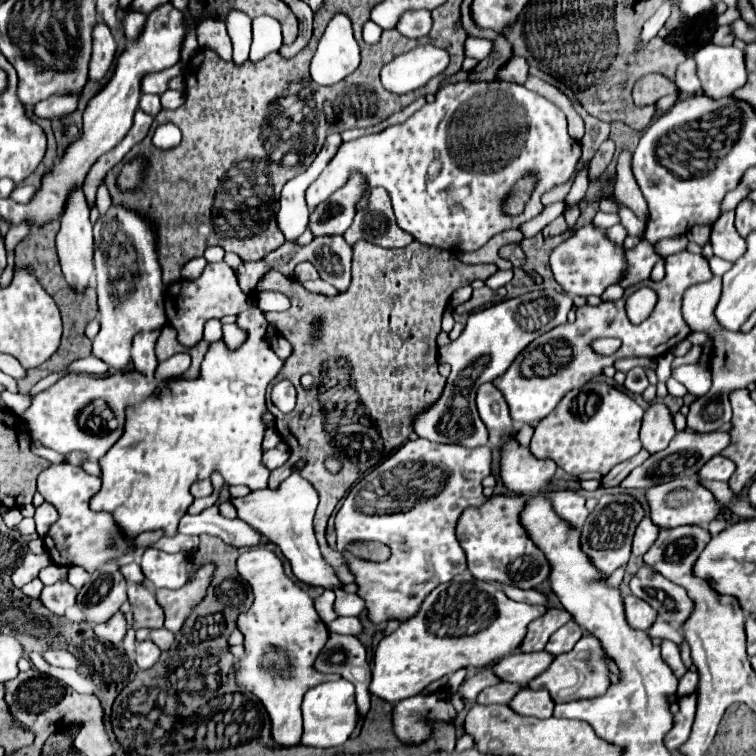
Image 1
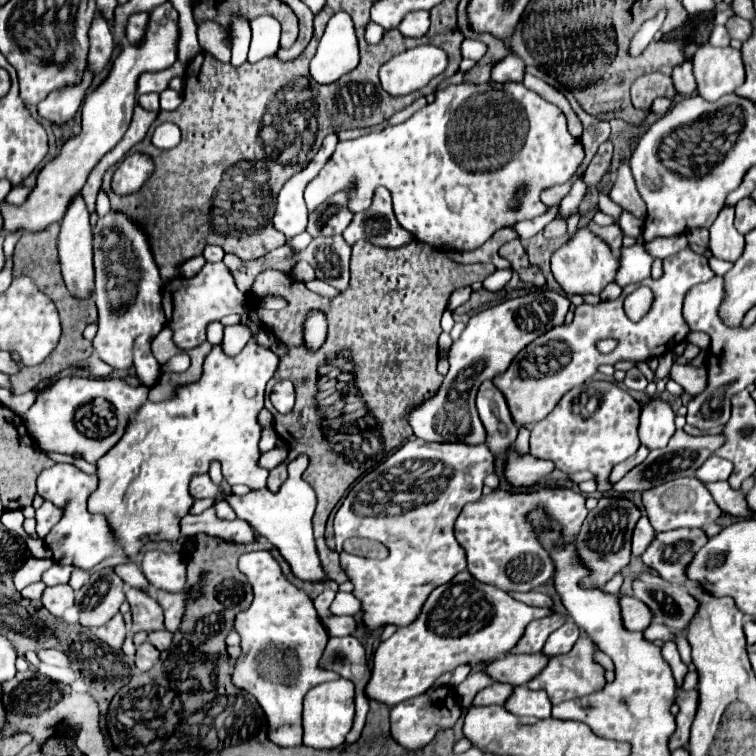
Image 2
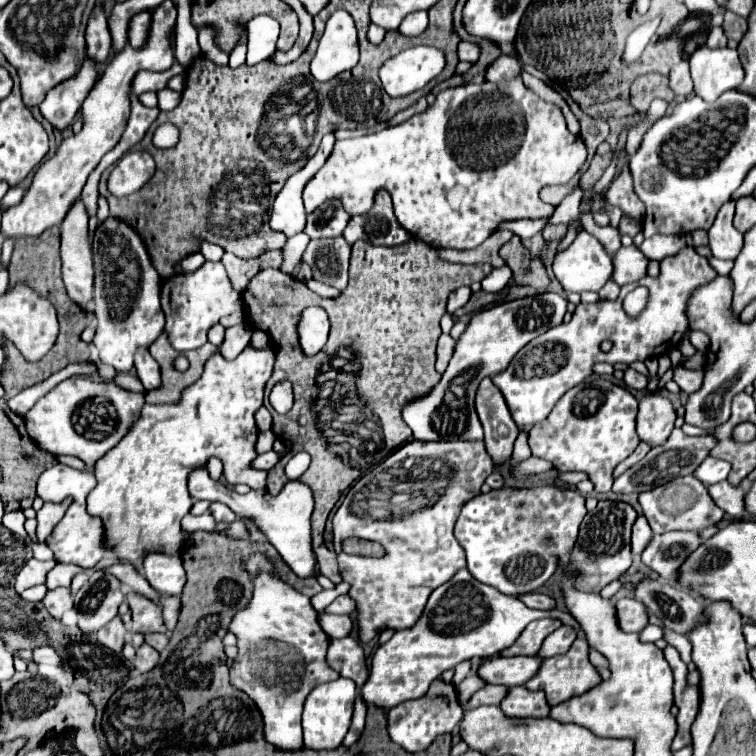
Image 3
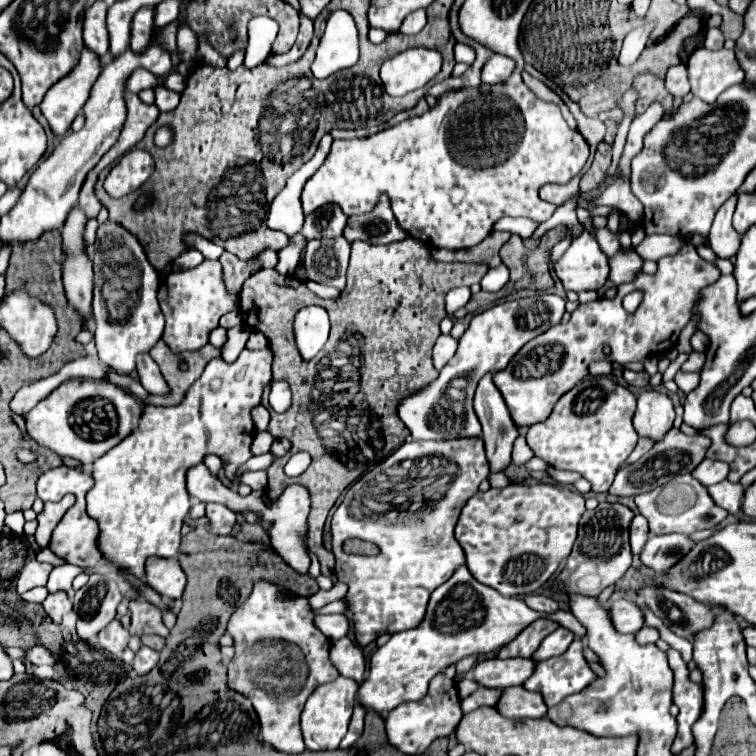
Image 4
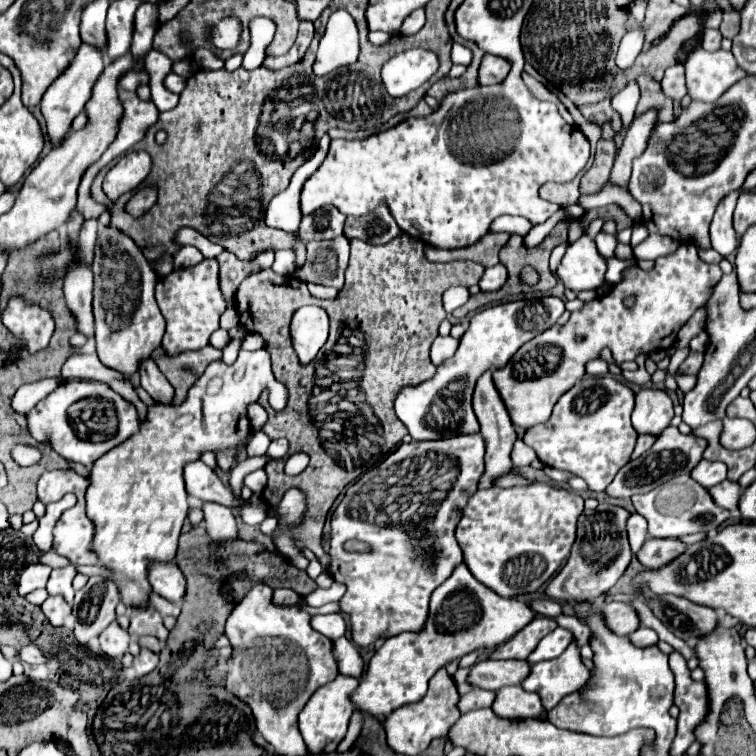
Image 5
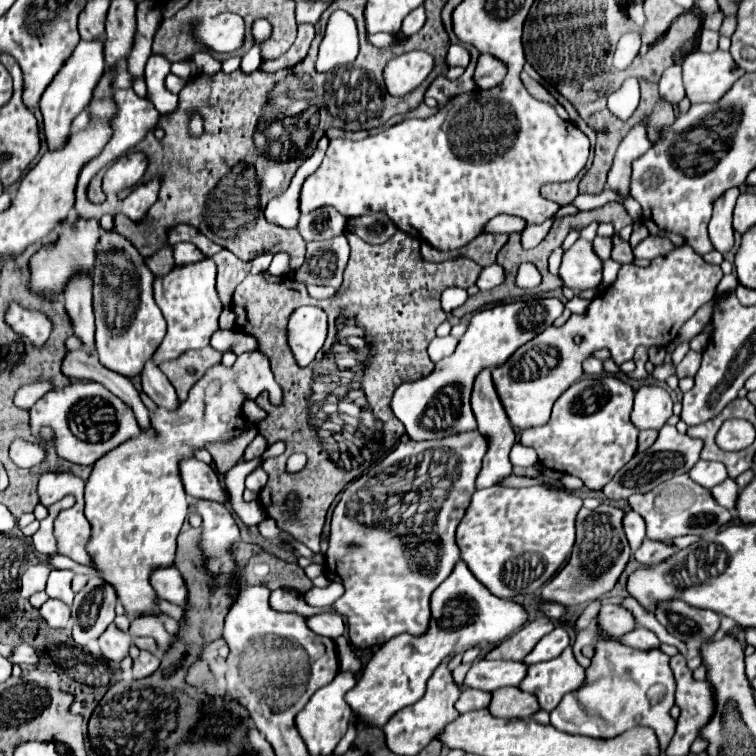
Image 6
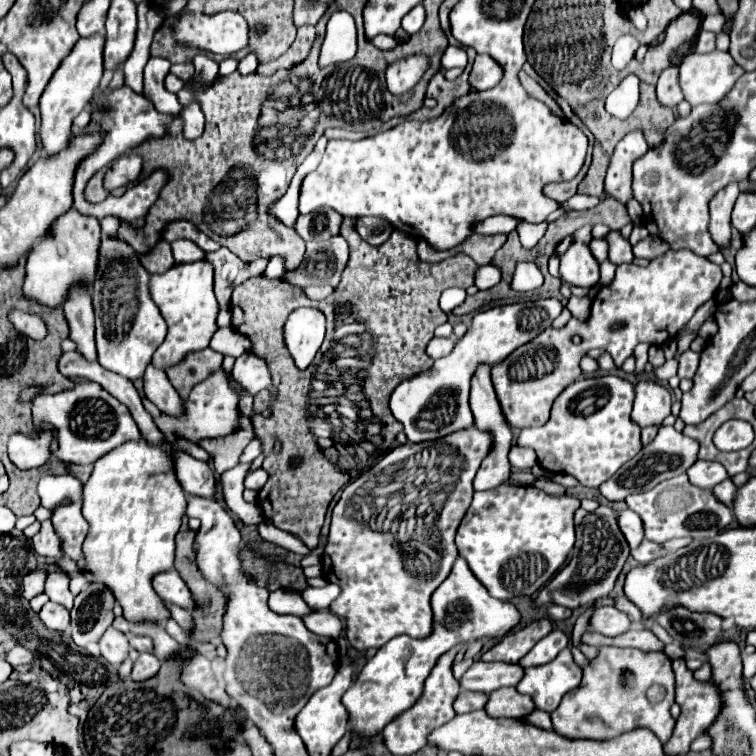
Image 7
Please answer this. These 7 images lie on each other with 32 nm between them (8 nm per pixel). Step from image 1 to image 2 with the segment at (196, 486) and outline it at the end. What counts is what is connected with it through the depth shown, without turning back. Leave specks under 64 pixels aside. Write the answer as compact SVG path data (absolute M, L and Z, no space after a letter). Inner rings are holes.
M306 454L299 455L287 466L288 480L282 484L282 488L272 494L266 488L264 490L252 490L246 496L236 496L236 494L226 494L220 484L214 484L208 474L196 474L190 480L190 494L192 498L210 498L210 500L224 500L232 506L238 518L246 520L252 528L256 528L264 538L268 538L284 556L284 560L290 564L292 572L300 580L312 580L312 582L322 582L324 570L320 568L320 558L314 546L314 536L312 536L312 514L316 508L316 494L308 482L302 480L302 474L309 464Z

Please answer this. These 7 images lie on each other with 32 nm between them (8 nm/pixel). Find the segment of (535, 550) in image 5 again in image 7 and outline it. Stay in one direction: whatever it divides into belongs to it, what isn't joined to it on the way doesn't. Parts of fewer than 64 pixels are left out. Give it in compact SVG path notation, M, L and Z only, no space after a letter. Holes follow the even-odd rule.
M500 484L494 490L476 492L456 534L458 552L494 598L534 596L574 548L572 514L578 506L580 500L574 496L548 496L536 486Z

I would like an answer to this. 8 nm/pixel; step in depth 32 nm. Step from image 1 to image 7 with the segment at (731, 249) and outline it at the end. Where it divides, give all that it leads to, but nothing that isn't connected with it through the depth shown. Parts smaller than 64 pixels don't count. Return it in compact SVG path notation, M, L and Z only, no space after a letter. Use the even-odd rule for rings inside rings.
M732 182L718 190L710 200L710 234L714 242L722 248L730 240L730 212L734 208L734 202L738 198L740 190L738 184Z

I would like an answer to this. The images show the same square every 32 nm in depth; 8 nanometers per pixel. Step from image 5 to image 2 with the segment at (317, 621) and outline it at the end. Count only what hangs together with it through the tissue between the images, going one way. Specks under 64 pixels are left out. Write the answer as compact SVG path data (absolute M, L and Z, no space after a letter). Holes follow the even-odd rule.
M328 616L322 618L322 626L330 636L346 636L356 630L356 620L352 616Z

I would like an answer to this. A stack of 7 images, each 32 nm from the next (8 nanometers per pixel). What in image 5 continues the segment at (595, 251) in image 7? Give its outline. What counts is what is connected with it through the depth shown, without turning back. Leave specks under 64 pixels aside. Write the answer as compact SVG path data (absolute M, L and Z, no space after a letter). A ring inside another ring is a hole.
M598 234L596 236L596 248L600 252L600 256L604 258L612 258L614 256L614 248L616 248L616 236L608 236L608 234Z

